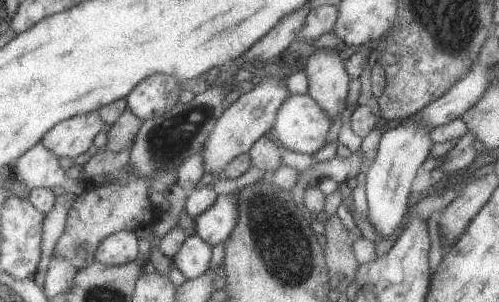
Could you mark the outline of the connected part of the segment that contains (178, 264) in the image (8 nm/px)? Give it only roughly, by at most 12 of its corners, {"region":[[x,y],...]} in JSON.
{"region":[[190,235],[172,264],[186,280],[208,270],[210,250]]}

